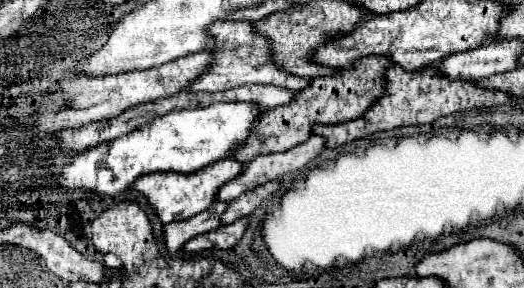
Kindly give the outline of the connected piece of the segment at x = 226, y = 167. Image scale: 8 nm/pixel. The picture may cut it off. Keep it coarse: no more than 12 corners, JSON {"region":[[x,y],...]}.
{"region":[[235,158],[193,174],[145,174],[143,192],[161,222],[187,220],[243,172]]}

